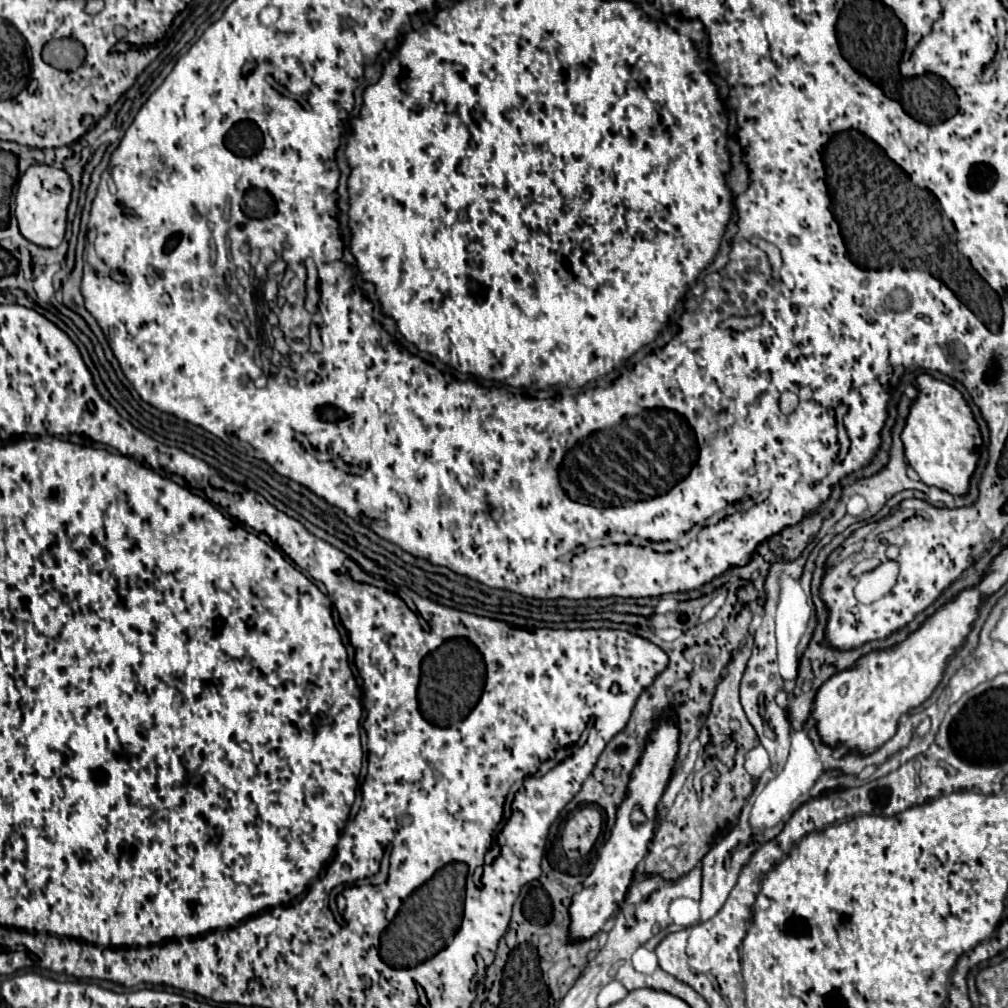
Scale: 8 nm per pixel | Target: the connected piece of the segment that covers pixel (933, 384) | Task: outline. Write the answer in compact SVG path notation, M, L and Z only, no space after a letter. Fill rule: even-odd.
M928 374L918 376L916 384L918 398L910 408L910 416L902 432L908 464L918 472L924 484L946 490L952 496L966 496L970 490L970 478L980 460L976 454L982 446L980 426L964 396L954 386L934 380Z

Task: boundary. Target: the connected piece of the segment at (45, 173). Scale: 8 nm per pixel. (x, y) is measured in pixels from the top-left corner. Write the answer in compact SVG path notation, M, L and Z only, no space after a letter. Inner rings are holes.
M48 164L30 166L18 180L16 192L16 220L20 234L36 246L42 248L56 248L60 246L64 232L66 232L66 208L70 202L70 176L64 170L58 170Z

